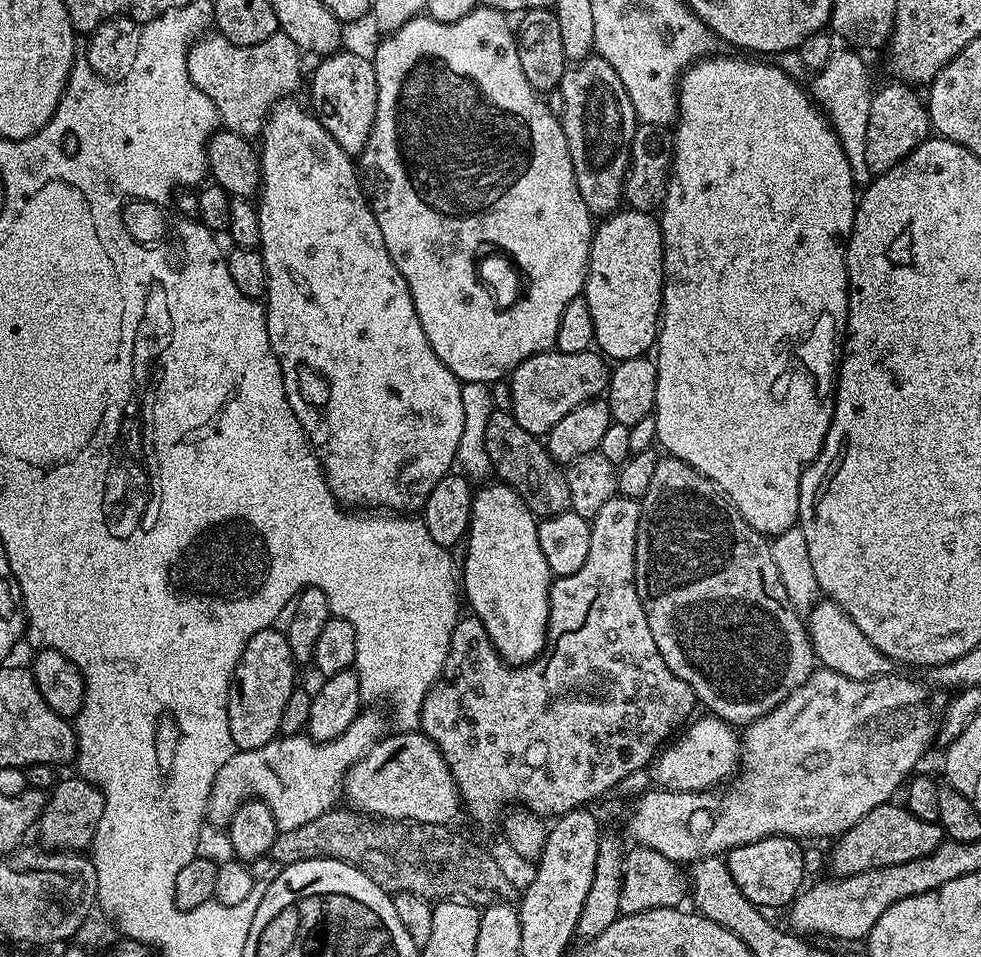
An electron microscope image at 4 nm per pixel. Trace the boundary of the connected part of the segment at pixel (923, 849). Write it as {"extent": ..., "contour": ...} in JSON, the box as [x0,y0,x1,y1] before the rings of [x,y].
{"extent":[832,802,945,877],"contour":[[[889,802],[870,810],[850,830],[846,830],[835,841],[832,848],[832,868],[837,877],[862,874],[866,870],[894,866],[902,862],[914,862],[929,856],[938,845],[945,843],[944,829],[935,820],[914,818],[903,804]]]}

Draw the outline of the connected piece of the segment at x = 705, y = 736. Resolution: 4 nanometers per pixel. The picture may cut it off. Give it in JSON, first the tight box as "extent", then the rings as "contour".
{"extent":[655,714,742,792],"contour":[[[711,714],[695,720],[655,757],[656,780],[661,789],[669,792],[706,792],[731,781],[738,771],[742,740],[737,729]]]}

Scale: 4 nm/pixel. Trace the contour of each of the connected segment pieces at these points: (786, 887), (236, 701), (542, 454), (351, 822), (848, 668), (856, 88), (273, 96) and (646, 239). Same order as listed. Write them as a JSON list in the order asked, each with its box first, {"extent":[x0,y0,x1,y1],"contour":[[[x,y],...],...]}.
[{"extent":[726,836,806,910],"contour":[[[767,836],[758,842],[731,848],[726,854],[726,859],[730,874],[734,874],[734,882],[738,882],[738,890],[742,890],[742,894],[746,894],[746,898],[750,898],[750,902],[761,910],[787,909],[800,895],[806,884],[804,881],[804,852],[800,849],[800,844],[799,839],[790,836]]]},{"extent":[228,627,298,752],"contour":[[[270,627],[254,634],[254,638],[246,642],[246,650],[242,650],[242,658],[232,675],[232,685],[228,691],[230,738],[242,752],[266,746],[277,739],[282,710],[286,710],[286,702],[290,702],[297,687],[298,665],[292,656],[290,642],[283,631],[276,631],[275,627]]]},{"extent":[486,410,570,518],"contour":[[[493,410],[490,414],[490,422],[486,422],[486,454],[490,454],[493,473],[518,493],[533,516],[543,518],[569,511],[570,486],[566,486],[567,471],[548,453],[548,445],[541,437],[530,434],[530,430],[522,430],[522,426],[518,426],[511,411]]]},{"extent":[270,810,518,906],"contour":[[[355,810],[324,812],[314,822],[298,826],[294,830],[277,831],[270,853],[277,865],[293,864],[303,860],[341,860],[366,874],[389,894],[412,892],[429,902],[453,900],[463,904],[487,906],[502,904],[517,899],[518,888],[512,885],[504,868],[488,852],[483,852],[476,844],[471,844],[464,836],[455,836],[451,827],[443,824],[422,824],[419,820],[385,820],[379,816],[369,816]]]},{"extent":[806,599,893,680],"contour":[[[820,599],[811,612],[807,613],[806,627],[817,661],[823,667],[855,680],[873,680],[876,676],[887,676],[893,671],[893,661],[872,645],[870,638],[866,638],[866,634],[862,634],[862,630],[854,626],[854,622],[833,600]]]},{"extent":[810,47,874,186],"contour":[[[837,47],[830,54],[826,66],[815,69],[810,87],[810,95],[828,117],[829,125],[840,140],[842,150],[846,154],[846,162],[850,162],[852,180],[858,186],[872,183],[874,174],[868,169],[866,162],[866,126],[870,126],[870,102],[874,95],[872,80],[868,77],[868,64],[856,52],[848,48]]]},{"extent":[188,31,300,138],"contour":[[[282,31],[254,46],[234,46],[219,34],[205,34],[188,50],[188,73],[194,86],[214,102],[219,123],[227,131],[256,138],[263,133],[273,106],[291,97],[299,86],[300,59],[300,48]]]},{"extent":[582,210,664,361],"contour":[[[617,210],[595,225],[582,294],[594,318],[595,347],[609,361],[653,351],[664,303],[664,239],[653,213]]]}]

